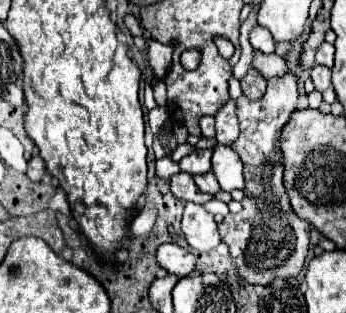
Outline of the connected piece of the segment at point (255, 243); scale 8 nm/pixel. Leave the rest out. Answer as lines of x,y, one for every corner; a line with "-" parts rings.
286,72
280,78
270,78
262,98
248,100
244,94
236,100
236,114
240,120
240,136
232,148
244,162
244,194
242,210
228,214
220,224
218,232
222,242
230,248
230,256
240,276
250,284
270,286
276,278
296,278
304,266
304,258
310,244
312,226
300,220
288,202
282,184
282,154
278,148
278,136
282,126
290,120
298,102
298,76

